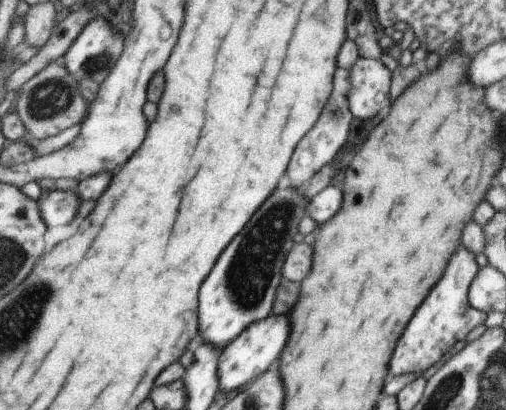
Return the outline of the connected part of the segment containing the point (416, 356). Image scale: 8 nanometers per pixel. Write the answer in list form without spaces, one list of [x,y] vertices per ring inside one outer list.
[[[461,243],[461,249],[451,259],[449,271],[443,275],[443,281],[437,285],[437,289],[433,289],[433,293],[431,293],[433,297],[429,297],[429,301],[425,301],[425,305],[421,305],[421,313],[417,313],[417,317],[413,317],[413,325],[409,325],[409,333],[405,333],[405,337],[401,337],[401,345],[397,345],[397,357],[393,357],[393,365],[389,365],[389,375],[395,377],[395,375],[405,375],[405,373],[422,374],[425,369],[435,365],[455,343],[466,339],[467,333],[471,329],[484,323],[487,314],[484,311],[473,309],[468,298],[468,291],[477,271],[479,269],[475,263],[475,254],[470,253]]]

